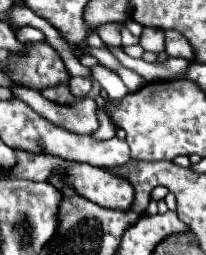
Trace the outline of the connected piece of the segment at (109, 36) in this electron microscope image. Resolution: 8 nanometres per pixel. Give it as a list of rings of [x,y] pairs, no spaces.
[[[106,23],[106,25],[102,25],[102,41],[106,43],[106,45],[120,45],[120,27],[122,27],[124,23]]]

